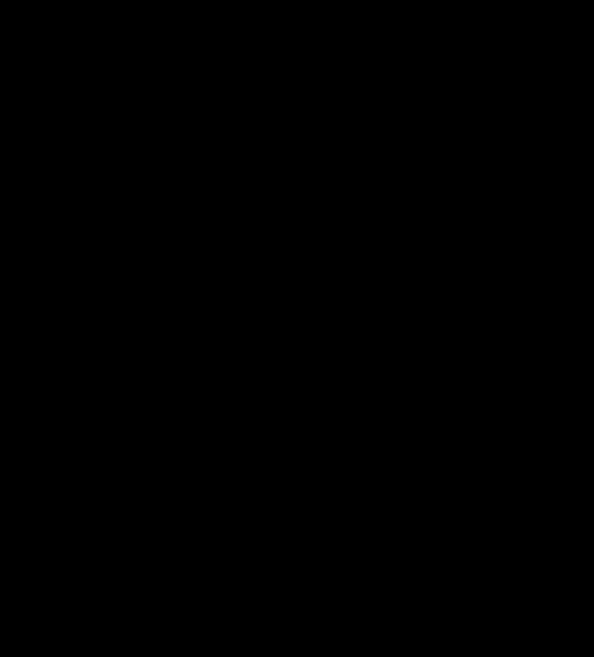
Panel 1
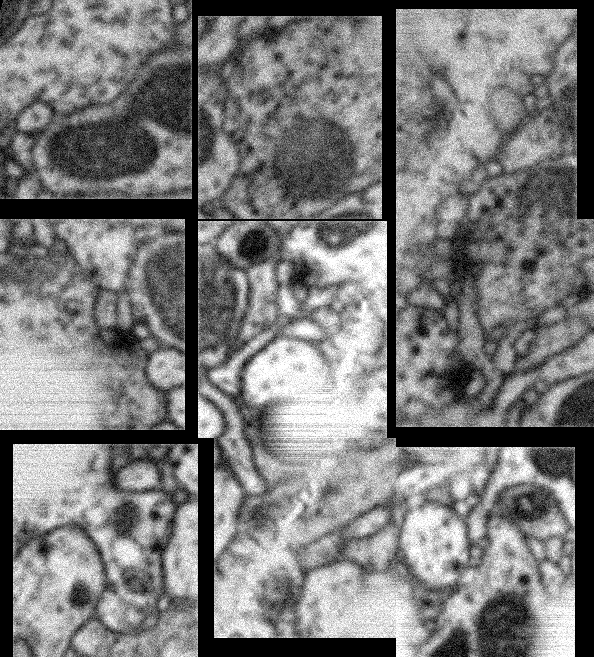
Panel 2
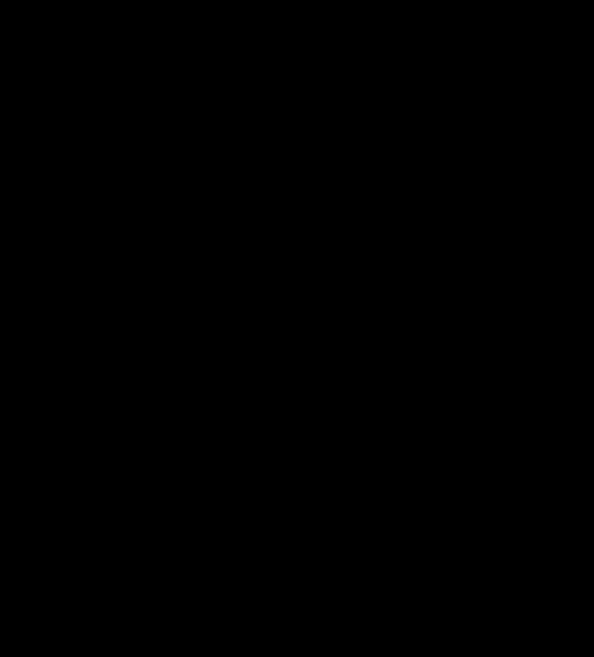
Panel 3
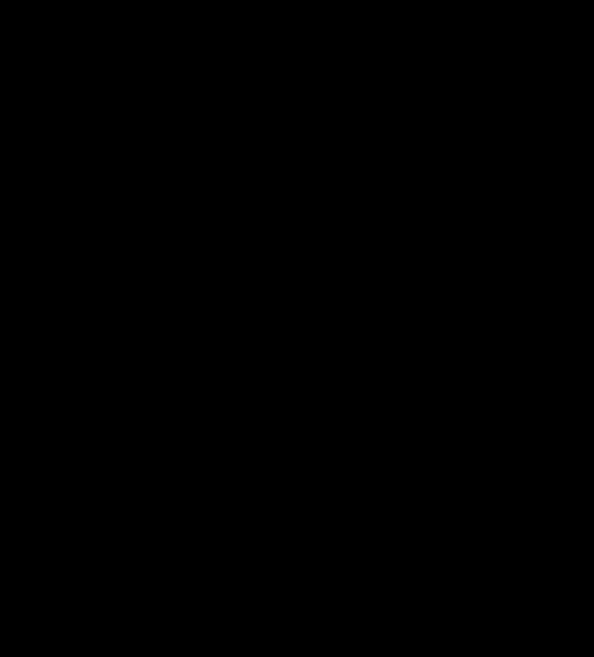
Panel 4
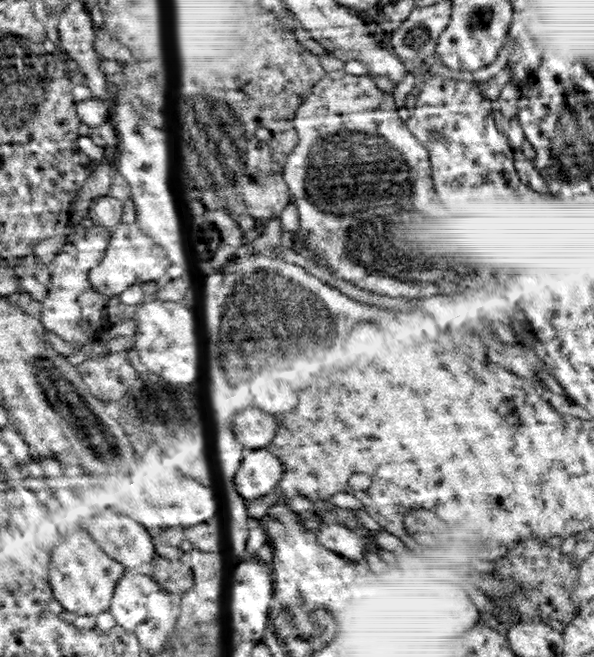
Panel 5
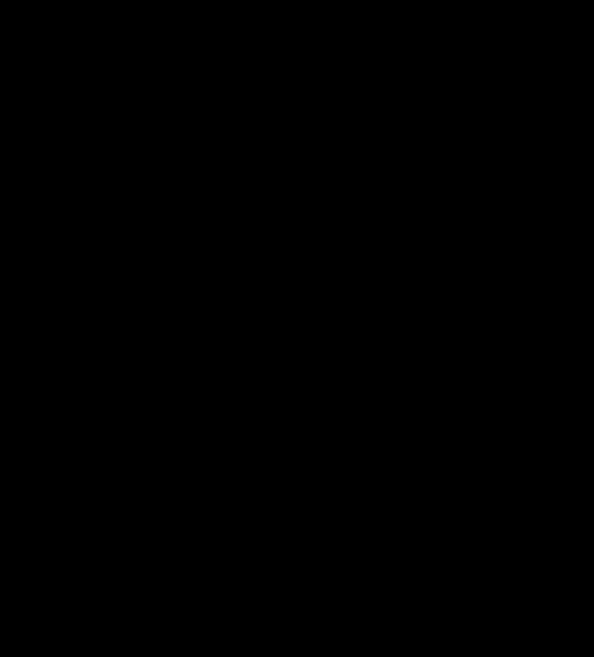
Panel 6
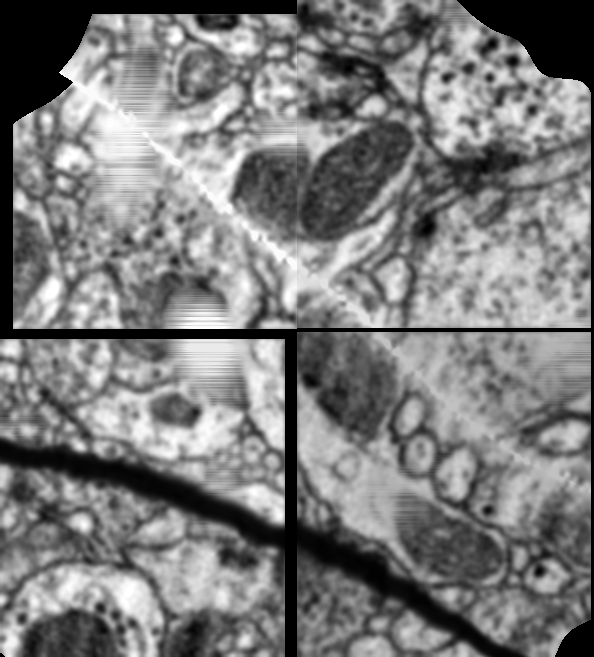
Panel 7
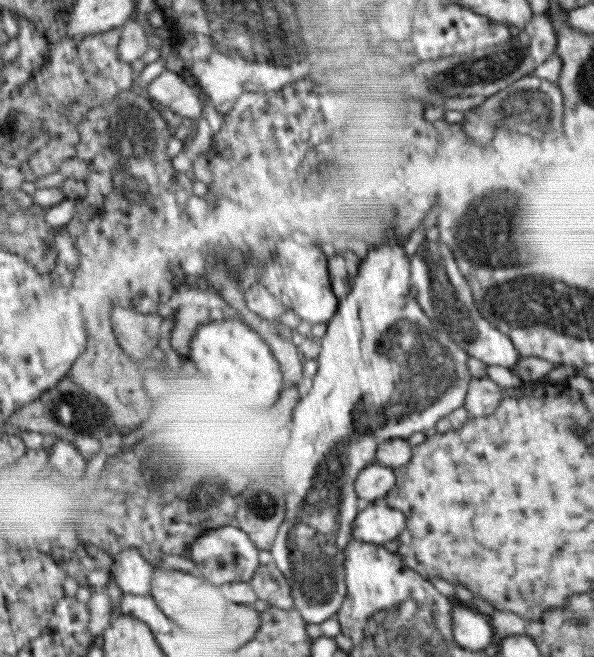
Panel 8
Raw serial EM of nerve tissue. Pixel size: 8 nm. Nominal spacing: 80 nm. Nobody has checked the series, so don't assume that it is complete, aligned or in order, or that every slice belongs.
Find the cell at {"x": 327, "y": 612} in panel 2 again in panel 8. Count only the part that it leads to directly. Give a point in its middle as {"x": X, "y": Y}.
{"x": 130, "y": 648}

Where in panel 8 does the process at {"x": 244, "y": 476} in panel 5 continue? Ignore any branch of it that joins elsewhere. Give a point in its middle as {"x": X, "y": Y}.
{"x": 376, "y": 524}

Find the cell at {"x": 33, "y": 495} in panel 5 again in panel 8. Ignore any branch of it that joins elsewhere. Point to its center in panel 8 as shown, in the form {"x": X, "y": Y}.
{"x": 134, "y": 573}

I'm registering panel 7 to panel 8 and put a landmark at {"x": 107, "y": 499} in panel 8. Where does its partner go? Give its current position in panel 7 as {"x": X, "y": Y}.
{"x": 304, "y": 639}

